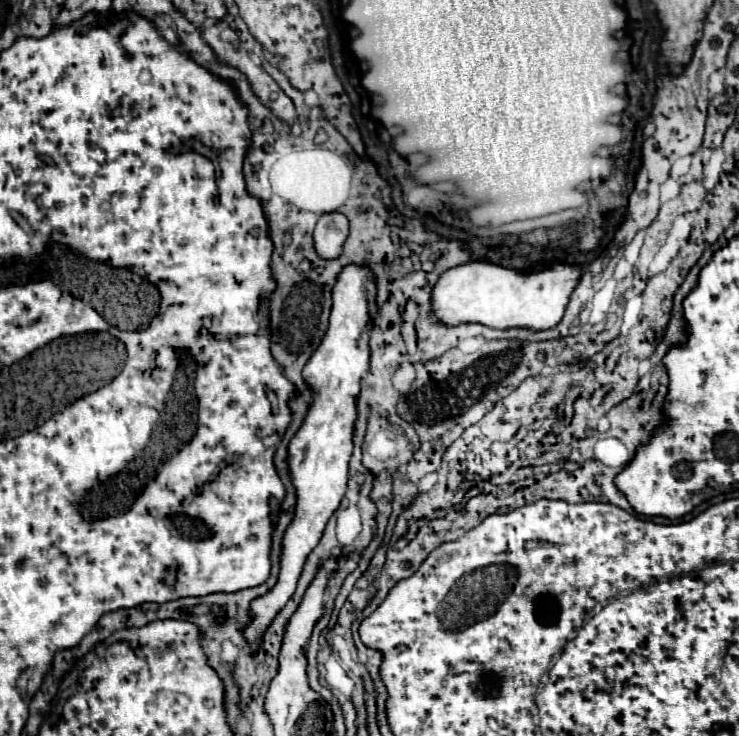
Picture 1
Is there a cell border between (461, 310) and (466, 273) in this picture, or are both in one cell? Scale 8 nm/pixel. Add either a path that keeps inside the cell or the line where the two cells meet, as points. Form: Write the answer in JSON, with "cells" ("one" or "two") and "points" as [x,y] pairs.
{"cells":"one","points":[[466,292]]}

